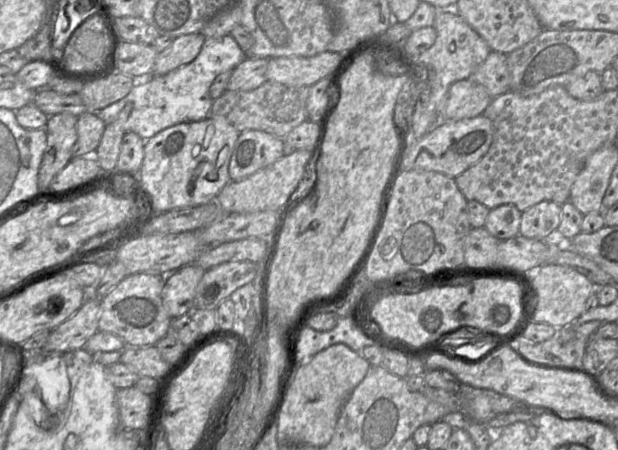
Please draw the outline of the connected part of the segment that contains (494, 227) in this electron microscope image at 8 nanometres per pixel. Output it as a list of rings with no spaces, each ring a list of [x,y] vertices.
[[[503,204],[490,209],[485,229],[500,241],[519,234],[522,212],[514,204]]]

